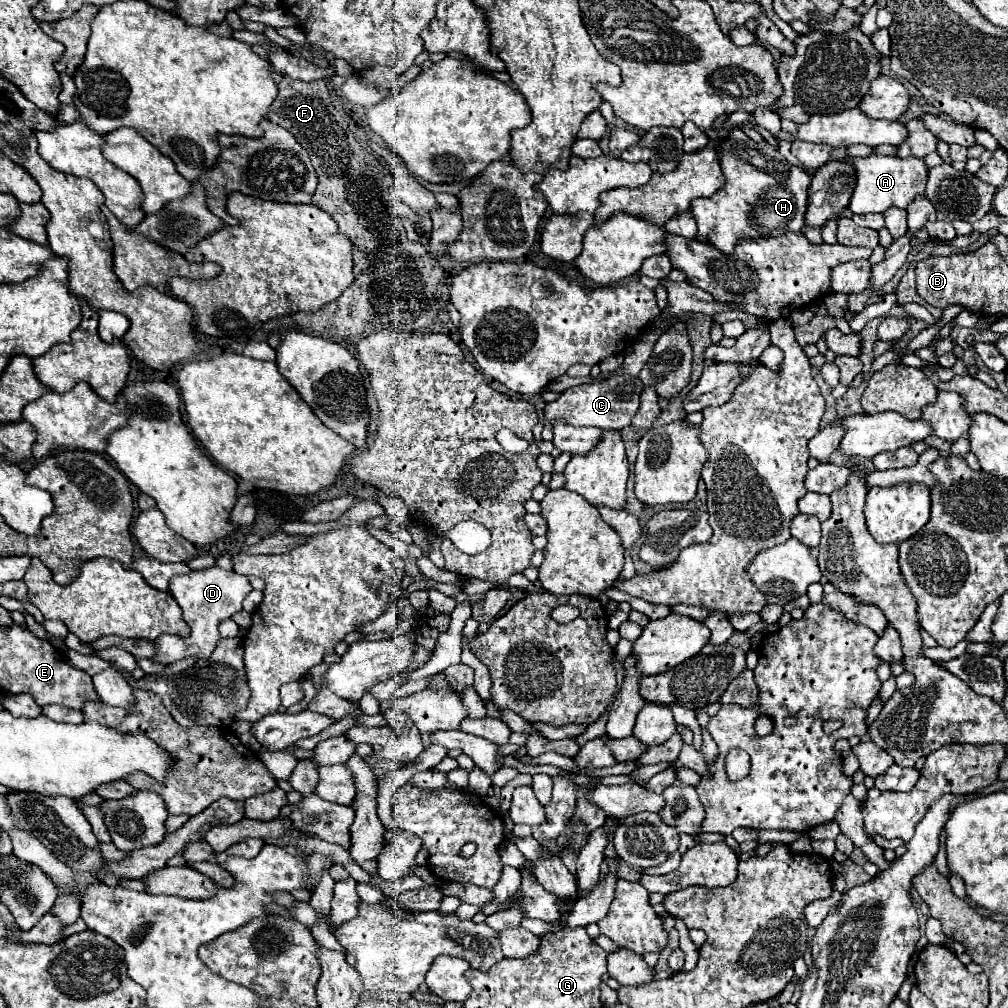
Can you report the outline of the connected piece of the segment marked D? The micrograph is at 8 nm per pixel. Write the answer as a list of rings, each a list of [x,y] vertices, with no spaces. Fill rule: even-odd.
[[[218,566],[206,568],[206,570],[192,570],[184,576],[174,576],[170,580],[170,594],[184,612],[184,620],[190,626],[190,636],[178,638],[178,636],[162,634],[158,640],[154,640],[156,654],[152,656],[152,660],[158,664],[164,664],[164,666],[168,666],[176,660],[184,660],[184,658],[206,660],[222,638],[218,624],[224,622],[226,618],[232,618],[236,612],[242,610],[242,600],[246,598],[246,594],[250,590],[252,590],[252,586],[246,576],[240,576],[234,570],[232,572],[222,570]]]

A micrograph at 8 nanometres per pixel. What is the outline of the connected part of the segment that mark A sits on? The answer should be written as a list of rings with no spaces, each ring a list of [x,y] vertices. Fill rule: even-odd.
[[[868,154],[864,158],[846,158],[846,162],[852,164],[856,170],[856,186],[848,204],[852,214],[870,214],[870,212],[882,214],[890,206],[906,208],[916,194],[924,194],[929,168],[923,159],[914,156],[898,158],[898,156]]]

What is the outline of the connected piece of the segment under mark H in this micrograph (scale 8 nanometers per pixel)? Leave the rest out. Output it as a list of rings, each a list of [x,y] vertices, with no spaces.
[[[732,128],[730,134],[716,144],[716,152],[718,152],[722,174],[724,174],[726,182],[710,198],[696,198],[690,204],[690,212],[696,220],[700,236],[704,236],[720,252],[728,254],[734,250],[736,242],[740,242],[744,238],[756,240],[756,238],[782,236],[786,232],[800,232],[802,230],[806,202],[808,202],[808,186],[810,186],[810,174],[806,170],[790,164],[768,142],[750,140],[740,128]]]

